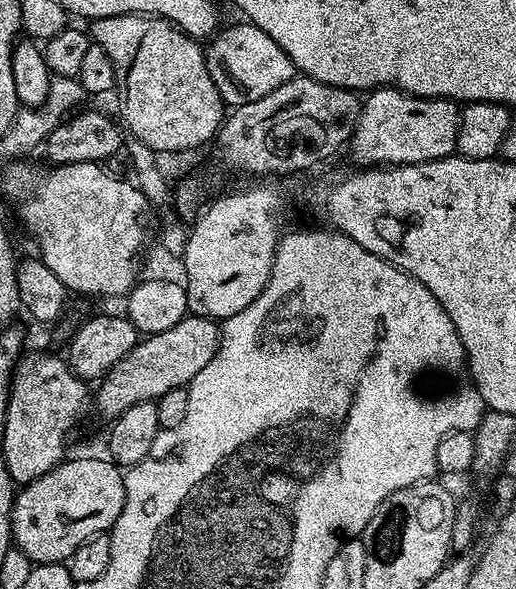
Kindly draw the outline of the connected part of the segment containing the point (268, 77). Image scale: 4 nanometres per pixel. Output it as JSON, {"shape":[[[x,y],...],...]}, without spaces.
{"shape":[[[239,21],[234,25],[221,28],[205,48],[205,59],[210,77],[219,90],[227,106],[237,107],[258,100],[279,85],[295,78],[296,70],[290,57],[272,37],[267,36],[252,23]]]}

